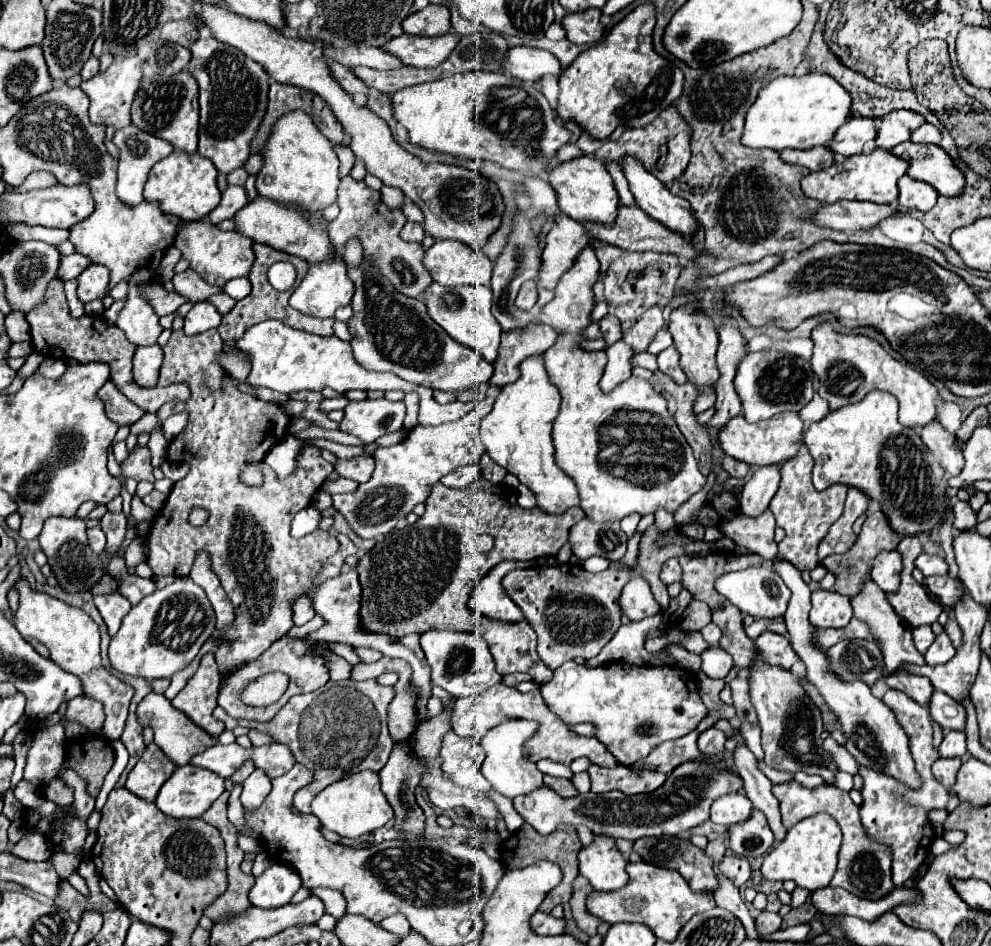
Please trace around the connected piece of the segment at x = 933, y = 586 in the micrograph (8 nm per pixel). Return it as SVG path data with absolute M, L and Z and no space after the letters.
M948 573L946 575L932 575L932 577L926 577L924 579L924 585L926 589L938 597L940 605L944 607L950 607L954 609L956 603L962 601L964 597L964 587L960 583L960 579L954 579L950 577Z

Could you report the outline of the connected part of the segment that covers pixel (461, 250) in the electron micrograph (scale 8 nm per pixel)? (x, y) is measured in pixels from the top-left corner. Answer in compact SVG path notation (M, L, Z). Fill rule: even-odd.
M436 241L424 253L424 267L440 285L488 285L494 263L460 241Z

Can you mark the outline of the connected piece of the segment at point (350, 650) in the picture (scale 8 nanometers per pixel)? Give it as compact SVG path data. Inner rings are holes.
M334 643L334 645L332 645L332 649L334 649L334 653L336 653L336 655L344 657L344 659L346 659L350 665L360 663L360 657L356 655L354 647L350 647L350 645L346 645L346 643Z

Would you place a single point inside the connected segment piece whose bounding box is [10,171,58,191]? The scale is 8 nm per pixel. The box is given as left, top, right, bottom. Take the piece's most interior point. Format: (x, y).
(40, 179)

